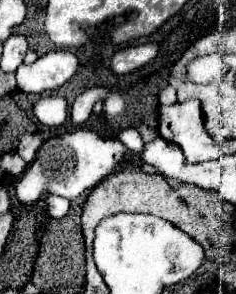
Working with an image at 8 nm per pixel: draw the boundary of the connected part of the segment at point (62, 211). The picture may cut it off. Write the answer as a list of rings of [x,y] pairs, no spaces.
[[[49,196],[47,204],[49,204],[49,214],[53,218],[63,218],[69,210],[69,200],[65,200],[61,196]]]

